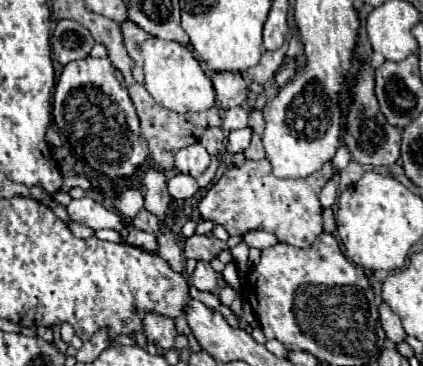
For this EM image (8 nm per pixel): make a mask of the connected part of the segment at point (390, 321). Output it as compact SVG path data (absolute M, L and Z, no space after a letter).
M381 304L379 314L381 314L381 326L383 326L387 338L389 338L391 342L395 342L395 344L397 344L397 342L403 342L407 334L405 334L405 330L403 330L403 324L401 324L399 316L393 314L387 304Z

